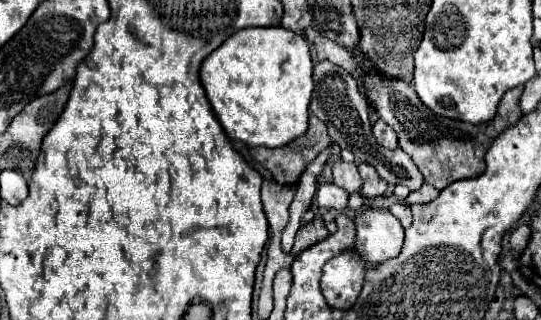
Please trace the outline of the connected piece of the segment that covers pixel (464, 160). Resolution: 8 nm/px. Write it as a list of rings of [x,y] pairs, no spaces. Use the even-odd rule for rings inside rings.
[[[361,67],[361,79],[365,85],[365,95],[371,99],[379,117],[395,129],[401,149],[415,161],[415,165],[419,167],[419,171],[425,177],[425,183],[433,185],[439,191],[459,179],[481,175],[485,171],[483,157],[485,157],[489,145],[493,143],[493,139],[503,129],[515,125],[523,115],[519,109],[519,97],[523,93],[523,85],[513,87],[503,95],[503,99],[497,107],[495,119],[491,119],[489,123],[471,125],[471,123],[463,123],[463,121],[443,119],[441,115],[431,113],[419,99],[419,95],[415,95],[415,89],[411,83],[407,83],[403,79],[395,79],[395,77],[387,79],[375,67]]]

